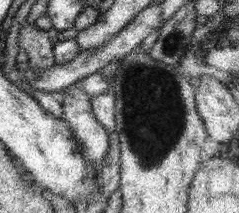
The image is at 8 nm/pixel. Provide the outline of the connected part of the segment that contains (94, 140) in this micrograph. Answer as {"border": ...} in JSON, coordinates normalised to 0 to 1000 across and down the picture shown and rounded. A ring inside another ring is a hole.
{"border":[[[301,404],[259,432],[251,484],[268,521],[259,559],[347,671],[364,742],[402,784],[393,812],[410,817],[431,784],[431,737],[460,690],[456,629],[393,549],[377,460],[381,446]]]}

